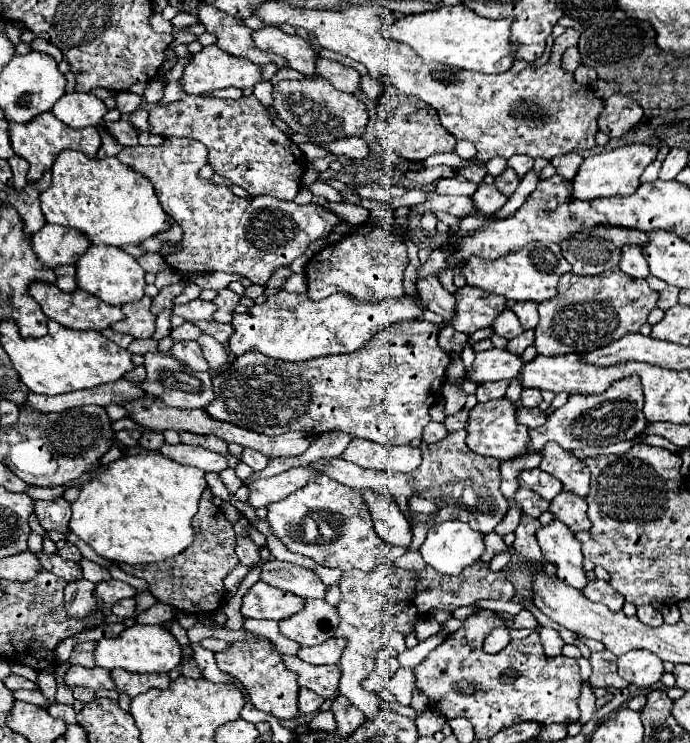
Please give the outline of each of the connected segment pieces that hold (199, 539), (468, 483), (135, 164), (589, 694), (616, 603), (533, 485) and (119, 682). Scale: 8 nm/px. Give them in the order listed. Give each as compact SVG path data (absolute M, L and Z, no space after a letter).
M207 489L201 497L199 511L193 517L195 541L193 545L179 553L179 557L171 557L171 561L161 561L155 565L119 565L125 573L141 577L149 583L151 595L185 613L211 613L223 603L223 579L233 571L239 563L235 555L235 531L233 525L225 519L223 511L211 503L211 491Z
M453 431L445 439L431 443L423 451L423 463L419 469L411 473L387 473L387 471L375 471L375 469L363 469L355 463L343 461L341 457L331 459L317 459L309 463L309 467L325 473L333 481L347 485L351 489L371 489L387 499L395 499L407 521L413 525L413 543L411 551L417 551L423 543L425 525L435 525L447 519L459 519L471 525L471 529L479 533L491 533L495 525L505 517L509 503L499 491L501 485L501 473L499 473L499 459L485 457L479 453L473 453L465 445L467 431Z
M171 137L157 147L125 147L117 159L151 179L163 209L181 225L183 239L179 241L179 251L165 257L175 271L241 273L253 285L265 285L277 267L291 265L309 243L325 239L341 223L337 215L321 205L297 205L267 195L241 199L229 187L201 179L199 171L207 164L208 151L199 141Z
M583 683L583 687L581 687L579 709L581 709L581 717L579 717L579 723L581 725L587 723L593 717L593 713L597 711L597 697L593 695L593 689L587 683Z
M599 579L591 581L591 583L585 587L583 595L585 595L587 599L591 599L591 601L605 603L611 611L621 611L623 603L625 603L625 599L623 599L621 593L617 593L609 583L599 581Z
M539 467L537 469L523 469L519 473L519 485L521 487L529 487L531 491L539 493L543 499L551 501L559 491L561 491L561 483L559 479L551 477L549 473L541 471Z
M113 669L111 675L119 693L127 693L129 697L145 693L151 687L167 689L171 683L171 677L163 673L127 673L125 669Z

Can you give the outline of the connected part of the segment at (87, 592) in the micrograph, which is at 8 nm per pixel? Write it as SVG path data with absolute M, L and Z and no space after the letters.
M87 579L71 581L65 587L65 609L71 617L87 617L97 609L95 597L93 597L95 585Z

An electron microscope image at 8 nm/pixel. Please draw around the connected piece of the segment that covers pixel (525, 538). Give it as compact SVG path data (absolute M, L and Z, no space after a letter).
M523 515L521 523L515 529L513 549L515 549L515 553L523 555L525 559L533 559L533 563L541 565L551 577L555 577L555 567L551 563L547 563L547 561L541 561L543 555L541 555L541 549L539 549L537 541L535 541L535 529L539 529L539 519Z

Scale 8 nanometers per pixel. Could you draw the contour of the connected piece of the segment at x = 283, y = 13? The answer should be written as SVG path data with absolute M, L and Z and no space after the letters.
M267 1L255 9L257 17L261 17L265 23L289 23L297 29L303 29L307 33L315 33L317 45L327 47L331 51L337 51L345 57L351 57L353 61L361 63L367 67L369 75L377 79L381 85L393 85L405 95L413 95L417 99L423 99L429 103L439 115L443 117L441 125L455 137L455 139L467 139L475 145L475 161L479 165L487 165L489 159L493 157L503 157L509 159L517 153L525 153L533 159L543 157L551 161L557 155L571 153L571 151L581 151L581 149L593 149L597 147L595 143L595 133L599 131L597 119L599 113L603 111L603 99L595 95L595 89L589 85L579 85L573 79L573 73L561 67L561 55L565 47L573 47L579 43L579 33L575 29L566 29L561 37L555 39L555 47L551 49L551 57L545 65L541 67L527 67L519 73L515 71L505 71L497 75L487 75L487 73L471 73L465 69L447 69L447 65L427 65L421 61L421 57L403 43L391 41L391 37L383 37L383 25L393 25L395 17L391 11L383 5L365 5L365 7L347 7L341 11L333 9L305 9L305 7L295 7L295 5L285 5L285 3L275 3Z

